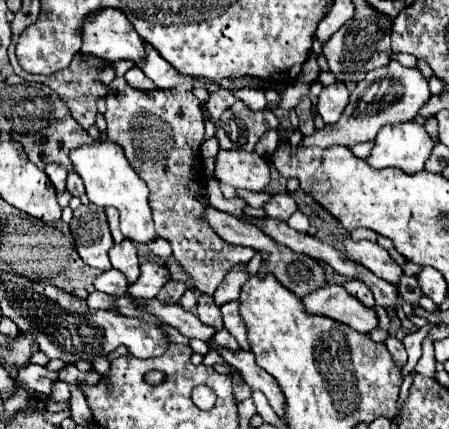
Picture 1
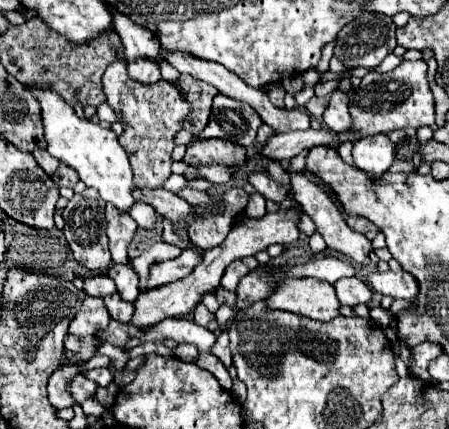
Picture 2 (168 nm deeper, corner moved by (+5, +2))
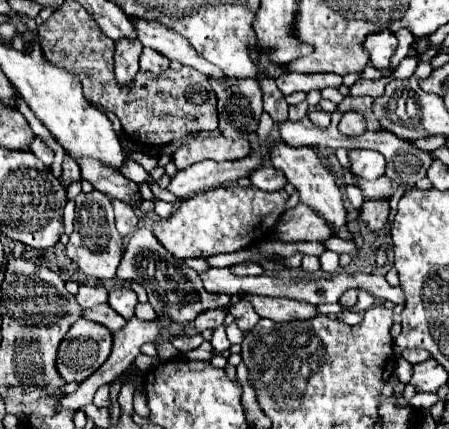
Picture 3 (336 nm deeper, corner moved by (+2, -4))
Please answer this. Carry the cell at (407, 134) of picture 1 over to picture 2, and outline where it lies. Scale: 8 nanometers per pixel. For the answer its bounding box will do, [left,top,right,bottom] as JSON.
[352,133,398,177]

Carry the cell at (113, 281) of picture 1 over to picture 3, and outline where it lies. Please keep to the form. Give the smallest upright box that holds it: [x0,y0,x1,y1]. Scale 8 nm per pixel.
[75,287,107,307]

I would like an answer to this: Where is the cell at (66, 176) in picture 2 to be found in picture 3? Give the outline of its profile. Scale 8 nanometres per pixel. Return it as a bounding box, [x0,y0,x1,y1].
[63,155,81,183]

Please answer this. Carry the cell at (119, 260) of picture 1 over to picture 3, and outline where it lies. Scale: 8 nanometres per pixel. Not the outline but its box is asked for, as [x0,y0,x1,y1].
[109,289,137,319]

